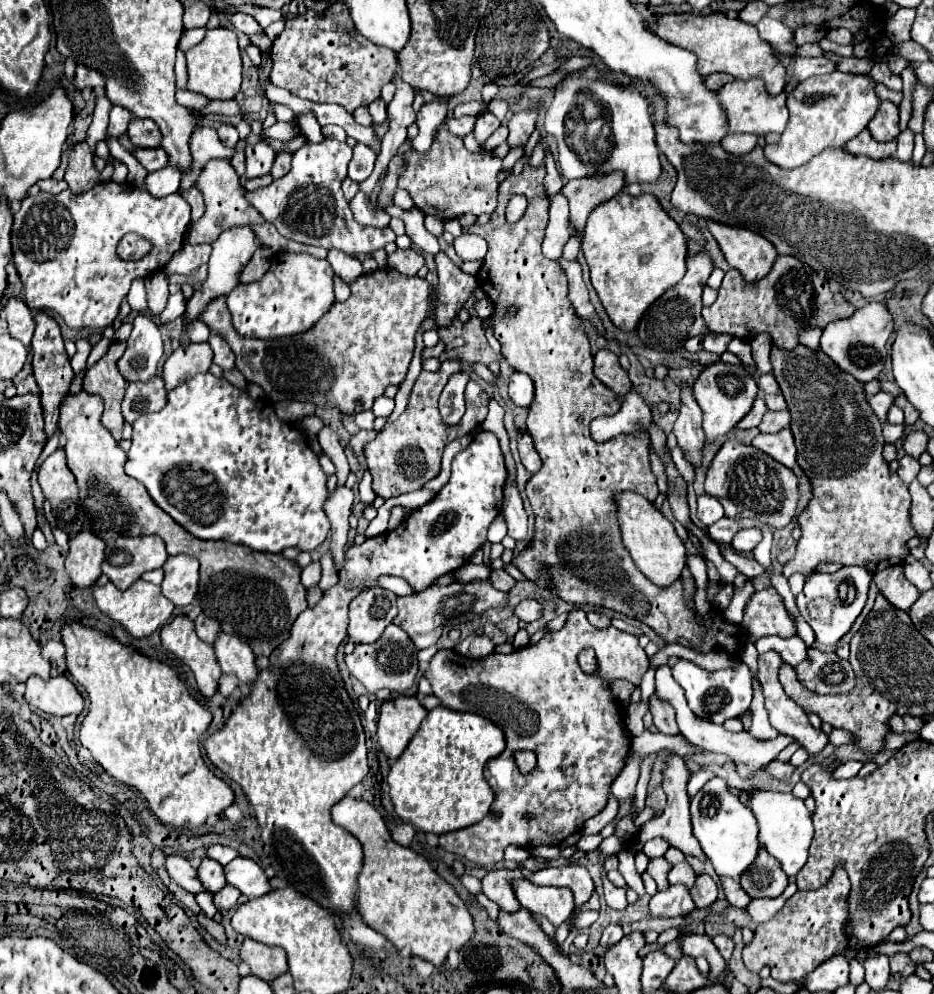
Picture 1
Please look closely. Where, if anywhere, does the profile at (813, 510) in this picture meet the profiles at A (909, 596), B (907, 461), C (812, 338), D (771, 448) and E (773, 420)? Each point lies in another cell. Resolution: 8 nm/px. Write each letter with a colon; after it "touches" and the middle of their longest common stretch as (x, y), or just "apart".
A: touches (888, 567)
B: touches (901, 478)
C: touches (809, 347)
D: touches (794, 442)
E: touches (789, 417)

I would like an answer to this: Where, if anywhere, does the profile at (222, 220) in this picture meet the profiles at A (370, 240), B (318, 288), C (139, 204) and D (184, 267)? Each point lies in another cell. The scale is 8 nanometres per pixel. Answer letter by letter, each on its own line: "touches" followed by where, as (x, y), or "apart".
A: touches (264, 217)
B: touches (301, 251)
C: touches (186, 232)
D: touches (197, 243)

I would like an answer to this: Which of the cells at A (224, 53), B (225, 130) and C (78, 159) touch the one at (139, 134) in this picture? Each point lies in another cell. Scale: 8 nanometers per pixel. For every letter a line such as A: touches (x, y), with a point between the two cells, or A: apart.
A: apart
B: apart
C: apart

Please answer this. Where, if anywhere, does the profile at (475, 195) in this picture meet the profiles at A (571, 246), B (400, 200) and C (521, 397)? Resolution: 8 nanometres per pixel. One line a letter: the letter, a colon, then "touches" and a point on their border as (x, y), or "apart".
A: apart
B: touches (408, 194)
C: apart

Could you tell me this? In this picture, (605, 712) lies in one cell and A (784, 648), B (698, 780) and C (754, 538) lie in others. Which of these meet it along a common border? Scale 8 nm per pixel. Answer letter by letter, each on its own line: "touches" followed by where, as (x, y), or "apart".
A: apart
B: apart
C: apart

